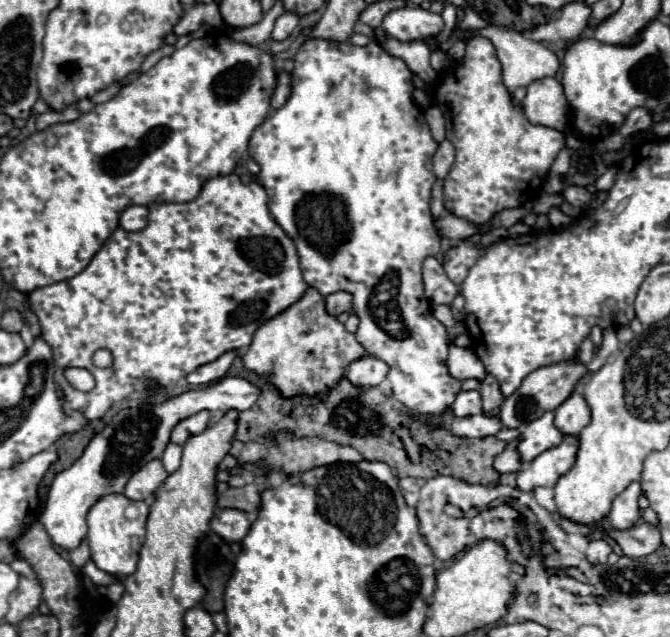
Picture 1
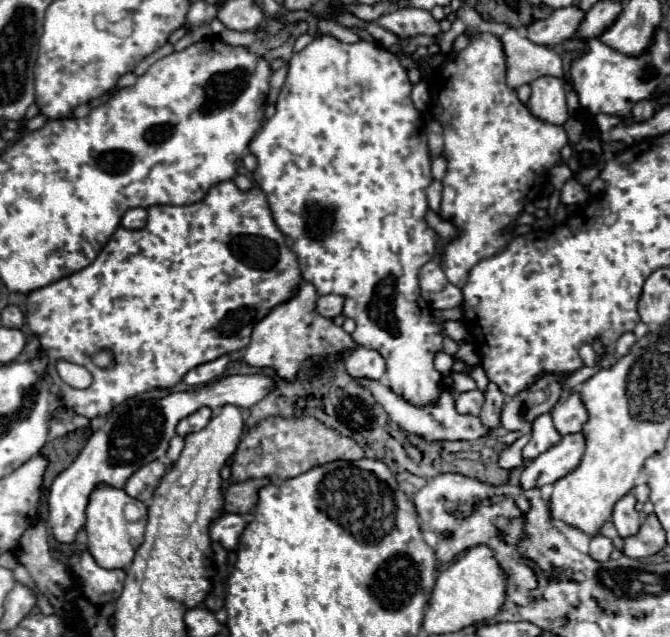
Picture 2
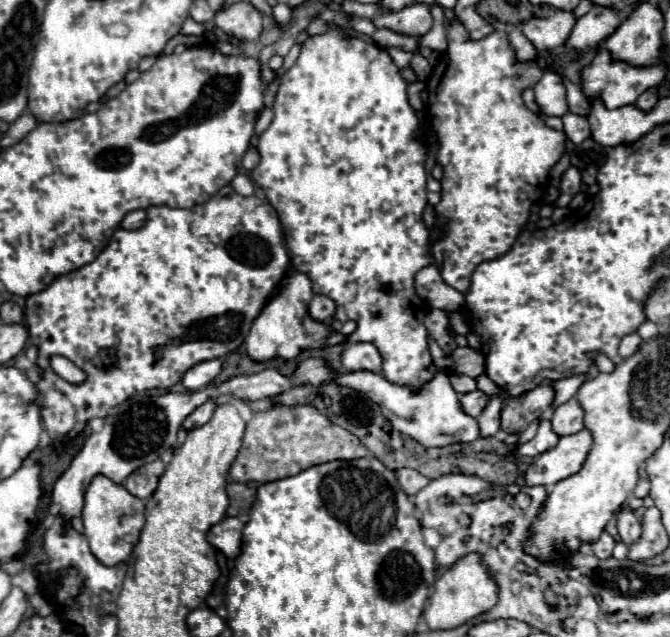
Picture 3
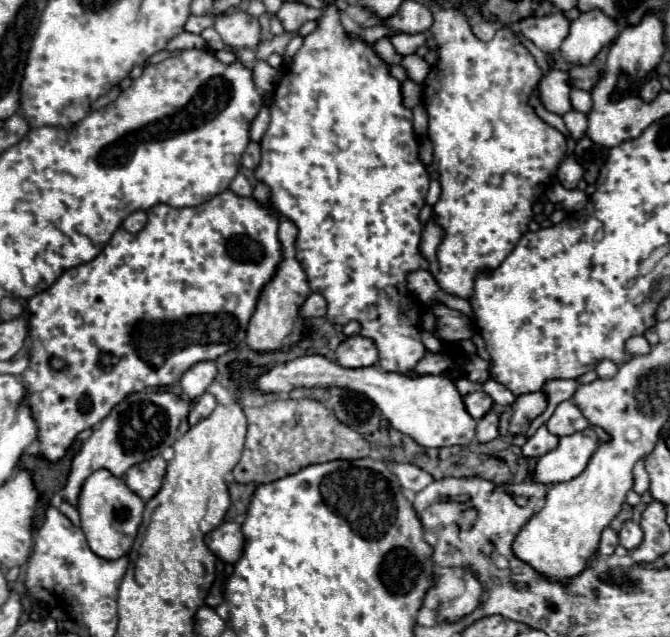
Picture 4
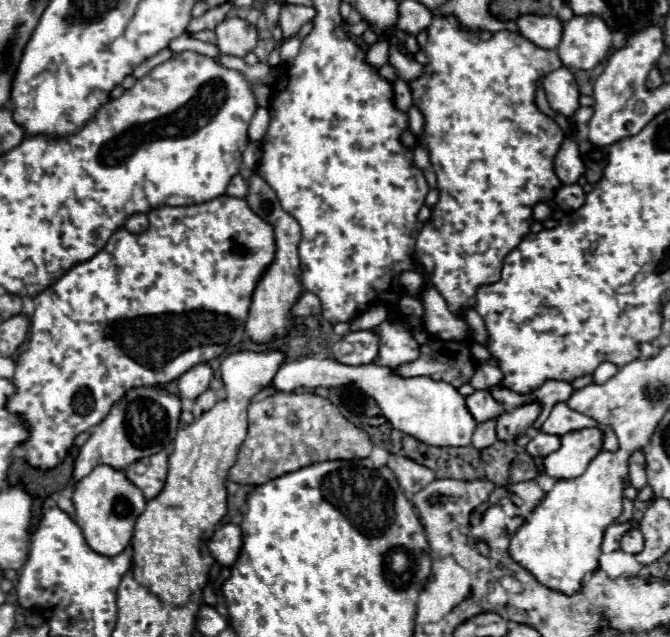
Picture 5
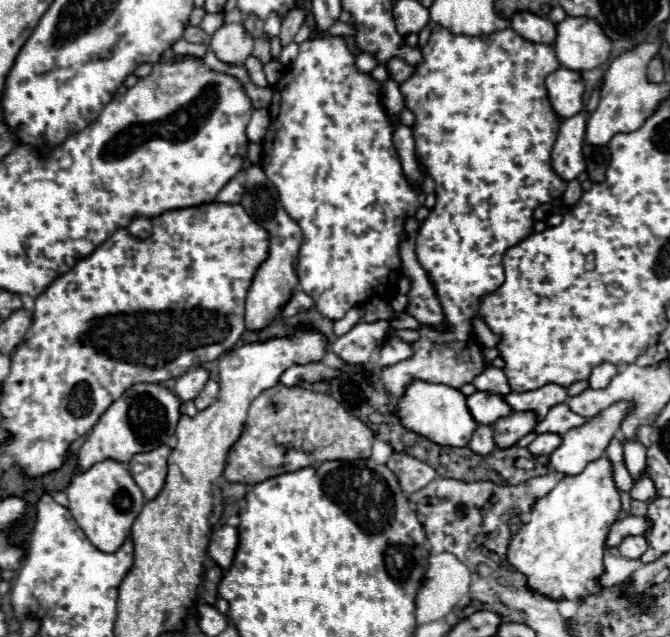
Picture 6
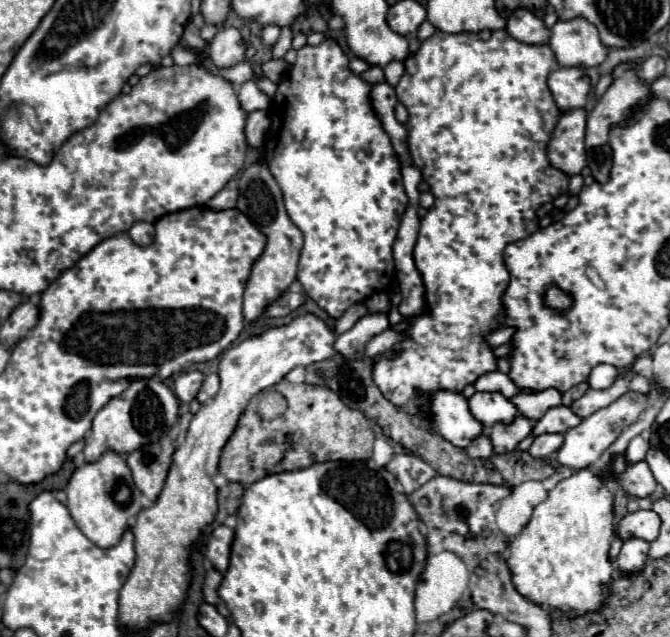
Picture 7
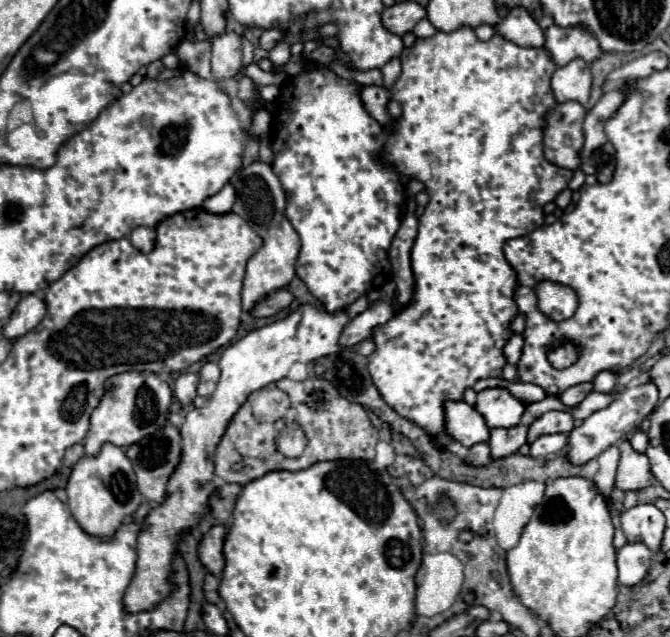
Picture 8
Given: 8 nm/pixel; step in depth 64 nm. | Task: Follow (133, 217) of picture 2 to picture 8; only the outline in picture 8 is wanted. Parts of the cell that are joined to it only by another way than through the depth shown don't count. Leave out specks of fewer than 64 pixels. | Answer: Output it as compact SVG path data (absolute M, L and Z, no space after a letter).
M140 226L128 236L128 240L132 242L134 248L140 248L140 252L152 252L152 248L156 244L156 230Z

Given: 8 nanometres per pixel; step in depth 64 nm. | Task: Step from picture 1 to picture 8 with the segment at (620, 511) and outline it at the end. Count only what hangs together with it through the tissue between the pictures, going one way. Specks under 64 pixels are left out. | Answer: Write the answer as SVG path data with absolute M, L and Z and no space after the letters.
M624 544L618 550L618 584L632 588L632 584L640 584L650 568L652 552L642 544Z

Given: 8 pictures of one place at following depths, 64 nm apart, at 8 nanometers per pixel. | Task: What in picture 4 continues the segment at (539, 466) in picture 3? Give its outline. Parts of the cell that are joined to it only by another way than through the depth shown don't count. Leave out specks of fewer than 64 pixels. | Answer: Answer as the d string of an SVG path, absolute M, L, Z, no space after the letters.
M582 430L570 436L562 436L556 450L538 458L534 478L542 484L556 484L576 478L598 448L598 436L594 430Z

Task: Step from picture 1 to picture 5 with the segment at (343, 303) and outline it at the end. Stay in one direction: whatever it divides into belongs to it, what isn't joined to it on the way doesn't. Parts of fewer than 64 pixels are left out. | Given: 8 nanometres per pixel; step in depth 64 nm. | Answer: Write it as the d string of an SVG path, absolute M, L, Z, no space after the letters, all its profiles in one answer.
M302 292L302 296L292 306L292 316L310 316L320 314L320 300L312 292Z

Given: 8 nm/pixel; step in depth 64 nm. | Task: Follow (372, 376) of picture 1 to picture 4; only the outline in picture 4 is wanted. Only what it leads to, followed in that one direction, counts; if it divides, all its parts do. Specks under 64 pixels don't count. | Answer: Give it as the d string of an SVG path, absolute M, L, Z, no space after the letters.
M348 336L336 350L336 362L346 368L374 366L378 362L376 344L364 336Z

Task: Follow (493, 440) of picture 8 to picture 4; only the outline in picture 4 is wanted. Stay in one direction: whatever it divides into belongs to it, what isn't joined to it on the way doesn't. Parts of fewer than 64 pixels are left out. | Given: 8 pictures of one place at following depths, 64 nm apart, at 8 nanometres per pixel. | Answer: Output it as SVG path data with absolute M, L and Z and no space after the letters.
M532 392L520 396L506 412L500 414L500 436L512 436L516 432L524 432L530 422L546 410L546 394Z

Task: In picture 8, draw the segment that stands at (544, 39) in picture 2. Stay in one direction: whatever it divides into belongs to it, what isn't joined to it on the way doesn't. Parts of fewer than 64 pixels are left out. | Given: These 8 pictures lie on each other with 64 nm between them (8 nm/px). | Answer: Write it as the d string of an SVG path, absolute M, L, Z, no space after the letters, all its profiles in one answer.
M512 8L502 22L494 24L494 32L504 36L504 40L526 48L542 48L544 32L536 20L524 8Z

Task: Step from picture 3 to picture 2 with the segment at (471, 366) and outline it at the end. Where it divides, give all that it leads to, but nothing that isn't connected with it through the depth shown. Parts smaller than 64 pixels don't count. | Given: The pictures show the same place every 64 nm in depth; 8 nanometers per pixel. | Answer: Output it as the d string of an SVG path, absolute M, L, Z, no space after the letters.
M470 342L460 344L460 348L458 348L458 352L456 352L456 358L458 358L460 362L464 362L466 366L478 366L478 364L480 364L480 356L478 356L474 344L470 344Z

